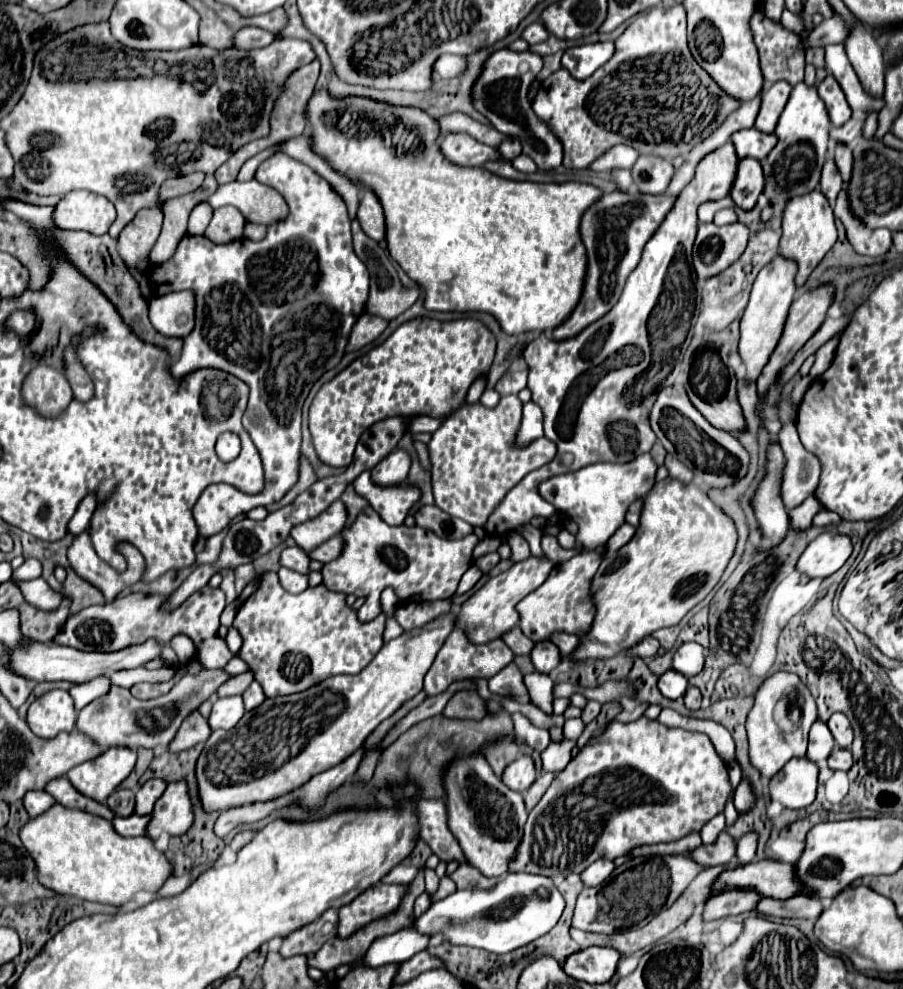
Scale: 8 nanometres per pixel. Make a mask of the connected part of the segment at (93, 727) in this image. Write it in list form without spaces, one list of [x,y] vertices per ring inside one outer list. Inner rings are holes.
[[[203,670],[197,676],[181,678],[169,694],[153,698],[153,700],[145,700],[145,702],[133,698],[133,694],[127,688],[111,686],[105,696],[95,698],[91,704],[87,704],[79,712],[77,730],[85,736],[89,734],[89,738],[101,748],[129,746],[135,750],[141,746],[143,748],[153,748],[157,744],[167,746],[173,740],[185,716],[197,710],[203,700],[211,698],[227,678],[229,674],[225,674],[223,670]]]

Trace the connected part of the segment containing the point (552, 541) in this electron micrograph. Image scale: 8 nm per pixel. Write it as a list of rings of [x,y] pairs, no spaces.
[[[545,534],[545,536],[543,536],[541,546],[543,546],[545,556],[547,556],[553,564],[557,564],[557,562],[565,562],[565,560],[569,560],[569,558],[575,554],[573,550],[565,550],[565,548],[561,548],[559,542],[557,542],[557,538],[551,536],[551,534]]]

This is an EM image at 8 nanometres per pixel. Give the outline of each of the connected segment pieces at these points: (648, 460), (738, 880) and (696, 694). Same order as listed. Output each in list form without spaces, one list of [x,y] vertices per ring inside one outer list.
[[[639,454],[625,464],[591,464],[577,472],[567,472],[541,482],[539,494],[555,506],[557,512],[567,514],[577,522],[579,532],[575,536],[575,550],[587,552],[607,544],[615,530],[625,522],[627,508],[643,498],[655,484],[657,464],[651,454]]]
[[[755,860],[733,870],[723,870],[715,878],[711,892],[717,896],[735,888],[755,890],[765,898],[777,900],[791,898],[793,894],[805,894],[805,890],[797,890],[797,884],[793,882],[793,866],[775,860]]]
[[[693,686],[687,688],[687,692],[685,692],[685,706],[689,710],[699,710],[701,708],[701,692],[697,688],[693,688]]]

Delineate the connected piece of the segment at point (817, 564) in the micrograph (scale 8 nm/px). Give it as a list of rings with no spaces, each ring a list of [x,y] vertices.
[[[819,534],[797,562],[797,570],[805,572],[809,578],[827,578],[837,572],[851,556],[851,538],[845,534]]]

